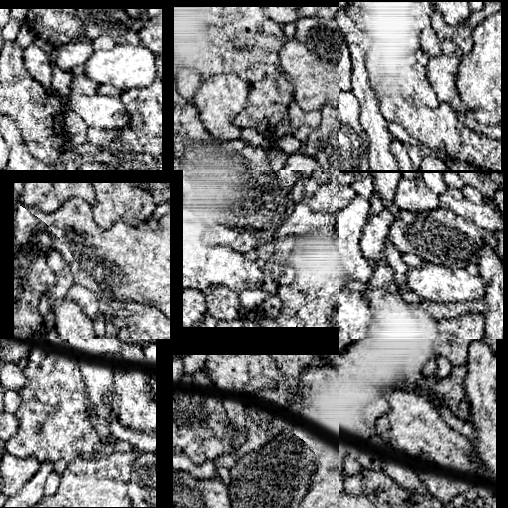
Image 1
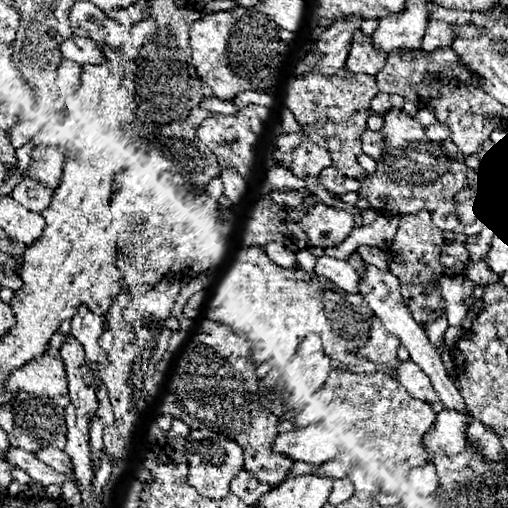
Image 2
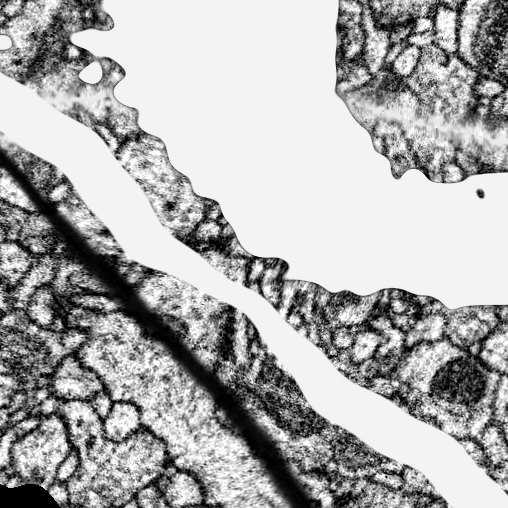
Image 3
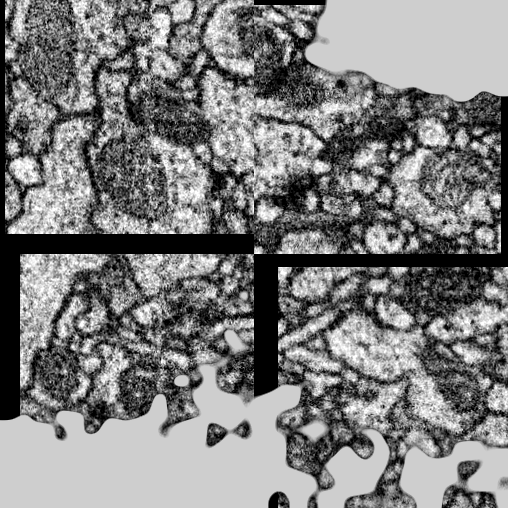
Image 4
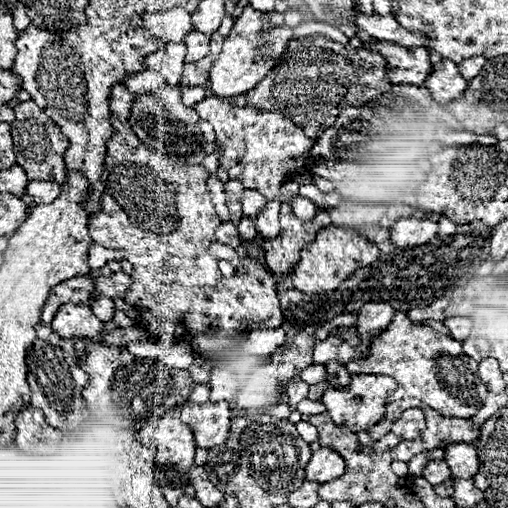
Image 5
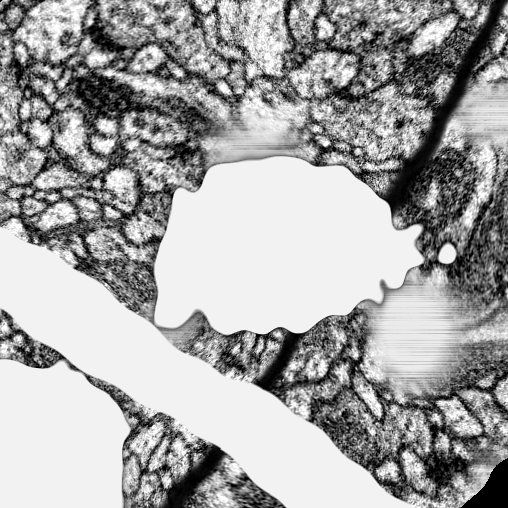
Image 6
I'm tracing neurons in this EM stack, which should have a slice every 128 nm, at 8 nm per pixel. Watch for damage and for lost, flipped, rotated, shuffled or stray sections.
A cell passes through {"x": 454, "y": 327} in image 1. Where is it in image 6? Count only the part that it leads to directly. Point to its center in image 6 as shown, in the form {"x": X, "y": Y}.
{"x": 461, "y": 423}

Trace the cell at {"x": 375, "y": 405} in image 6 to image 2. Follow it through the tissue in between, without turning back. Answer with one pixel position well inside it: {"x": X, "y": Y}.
{"x": 18, "y": 222}

